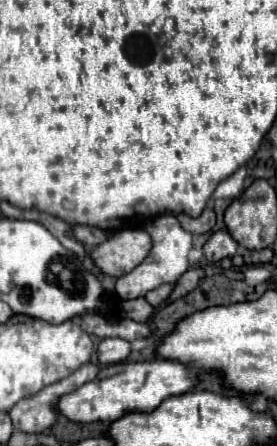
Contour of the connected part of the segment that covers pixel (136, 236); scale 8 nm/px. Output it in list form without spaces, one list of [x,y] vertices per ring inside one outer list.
[[[124,229],[114,233],[104,243],[96,245],[90,253],[102,273],[120,277],[144,261],[152,247],[150,235],[144,229]]]

